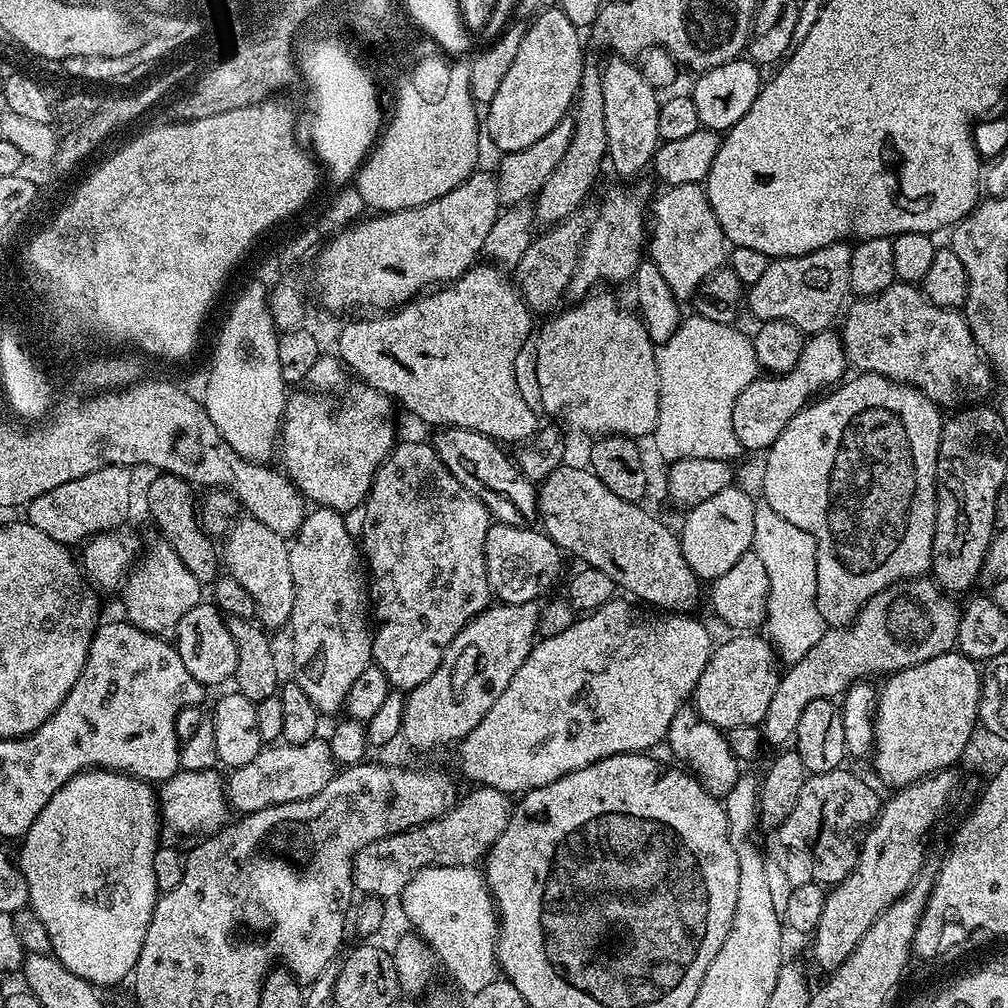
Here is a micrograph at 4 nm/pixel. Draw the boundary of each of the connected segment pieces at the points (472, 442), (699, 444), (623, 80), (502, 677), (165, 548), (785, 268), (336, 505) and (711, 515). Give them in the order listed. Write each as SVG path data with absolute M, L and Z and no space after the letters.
M440 428L437 433L434 447L438 458L442 458L446 470L450 470L450 474L454 474L454 478L458 478L458 482L462 482L462 486L470 490L470 494L474 494L482 501L495 523L519 528L537 523L537 485L522 472L511 455L507 456L503 452L505 449L497 441L465 428Z
M695 314L685 315L668 341L656 348L656 365L660 379L660 405L654 433L656 452L664 462L682 458L718 458L735 461L742 452L734 434L734 402L738 394L758 379L758 365L752 336L731 328L731 323L711 320Z
M618 55L608 57L601 67L602 106L607 134L607 159L620 176L630 178L648 168L661 143L658 134L660 96L657 89L643 78L640 68Z
M537 601L522 602L521 604L493 603L484 611L477 614L469 624L458 633L444 651L444 660L422 682L422 686L411 689L404 701L404 717L402 718L402 740L412 748L440 748L443 744L459 745L460 741L486 718L490 706L498 702L502 690L510 686L510 678L526 662L534 641L540 630L541 605Z
M163 542L152 544L145 552L143 549L139 553L136 563L129 568L122 581L123 592L127 623L153 634L171 633L185 614L202 600L202 586L198 578L186 570L182 558L178 558L172 547Z
M796 256L771 259L766 266L766 274L762 274L762 278L758 278L758 282L747 289L746 304L752 307L757 321L790 321L805 334L827 331L834 318L839 317L851 284L844 284L844 280L808 280L808 276L804 276L804 280L796 280L796 276L800 276L800 264L796 264Z
M352 382L344 400L337 404L331 400L331 395L307 391L296 392L293 396L291 393L284 401L284 422L280 425L278 460L284 463L284 475L295 484L301 496L313 505L333 508L335 512L345 514L367 500L368 493L372 490L372 479L376 477L380 463L397 443L396 428L392 425L394 404L385 392L374 390L363 382Z
M739 486L722 490L722 494L714 494L714 498L706 498L706 502L698 502L698 506L687 509L684 529L678 535L686 562L701 581L711 582L718 579L742 554L752 547L754 538L754 514L757 501L751 500Z

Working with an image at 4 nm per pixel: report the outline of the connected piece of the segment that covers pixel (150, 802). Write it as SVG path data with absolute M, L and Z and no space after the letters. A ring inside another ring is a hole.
M90 768L79 772L46 806L42 806L42 814L34 818L28 833L19 841L20 856L18 855L18 867L20 873L24 875L26 890L28 891L27 907L31 908L38 918L46 926L46 934L50 934L51 955L60 960L66 970L73 971L74 974L86 982L97 986L103 984L116 984L119 980L124 980L133 975L138 954L142 954L142 942L146 942L146 930L150 926L150 918L154 914L154 906L158 899L158 889L154 882L154 854L157 848L161 847L160 828L162 821L158 811L158 792L147 780L139 780L136 776L130 776L123 772L111 772L108 768Z

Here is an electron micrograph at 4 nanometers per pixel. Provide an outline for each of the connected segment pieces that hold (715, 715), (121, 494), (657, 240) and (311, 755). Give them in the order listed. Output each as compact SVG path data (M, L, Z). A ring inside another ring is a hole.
M742 632L713 649L696 683L692 704L704 721L728 731L738 726L757 727L763 723L770 699L782 675L782 661L771 641L763 635Z
M115 464L102 466L102 470L86 474L86 478L62 482L62 486L54 486L54 490L38 494L38 498L27 504L27 523L38 526L42 534L50 534L50 538L54 538L58 543L69 546L87 542L102 532L119 529L123 525L120 523L127 518L128 511L132 508L132 472L131 467Z
M673 184L663 190L665 192L650 204L650 235L646 240L646 252L677 300L691 301L704 280L725 267L724 231L710 206L707 191L701 185Z
M317 738L305 744L286 744L277 742L261 747L260 753L246 766L231 769L226 776L226 795L228 803L237 813L247 814L269 808L275 804L298 802L310 798L326 786L336 775L338 765L332 757L328 740Z

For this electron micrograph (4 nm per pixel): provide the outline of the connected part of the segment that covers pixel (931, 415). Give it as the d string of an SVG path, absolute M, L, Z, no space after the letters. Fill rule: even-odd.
M860 372L853 380L845 379L827 394L813 399L807 408L794 414L782 430L782 434L778 434L776 441L767 448L765 456L768 457L764 460L763 503L769 504L777 514L782 514L786 522L794 522L794 526L806 530L814 538L816 577L818 578L816 587L818 614L822 614L828 628L848 627L870 598L874 598L876 594L886 590L897 580L914 580L923 577L931 569L932 547L936 533L936 463L944 422L945 417L942 415L940 405L926 394L919 392L917 388L912 388L909 384L897 384L896 381L873 372Z

